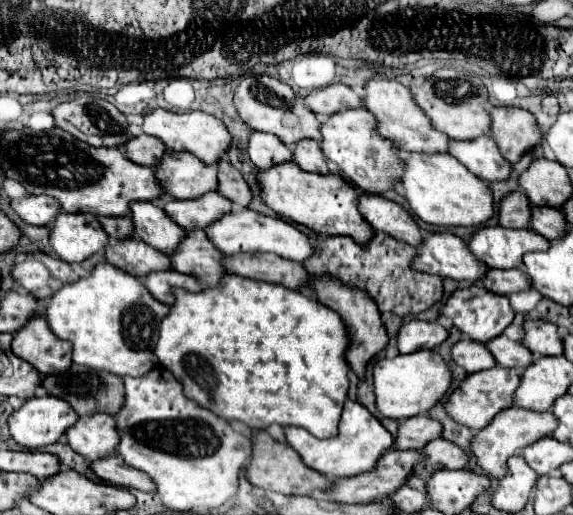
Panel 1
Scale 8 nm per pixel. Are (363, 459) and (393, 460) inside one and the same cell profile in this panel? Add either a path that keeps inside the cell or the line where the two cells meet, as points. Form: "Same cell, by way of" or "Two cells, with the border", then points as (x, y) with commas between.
Two cells, with the border (331, 482), (338, 478), (351, 478), (352, 476), (363, 474), (365, 471), (372, 471), (375, 468), (376, 462), (393, 447)

